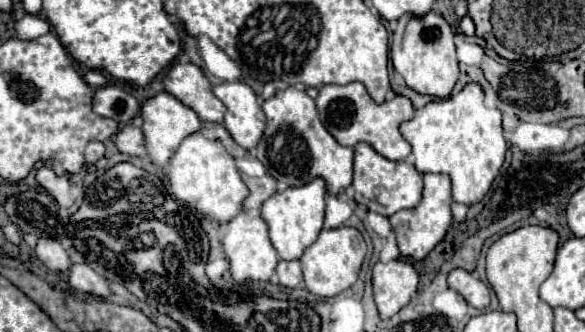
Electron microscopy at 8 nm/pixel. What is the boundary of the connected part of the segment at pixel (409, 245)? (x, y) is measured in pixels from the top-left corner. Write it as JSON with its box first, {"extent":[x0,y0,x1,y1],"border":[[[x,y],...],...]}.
{"extent":[390,173,452,259],"border":[[[426,173],[424,175],[424,195],[422,195],[420,205],[416,205],[412,209],[402,209],[390,217],[390,225],[396,233],[398,247],[404,257],[422,259],[434,249],[436,243],[440,243],[444,239],[444,235],[452,223],[450,203],[452,203],[450,177],[446,173]]]}

